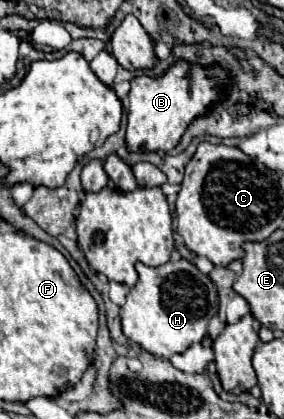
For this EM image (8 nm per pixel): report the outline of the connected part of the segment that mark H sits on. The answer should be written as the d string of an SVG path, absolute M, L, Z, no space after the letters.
M186 259L168 261L160 267L148 267L144 263L136 263L136 271L138 271L138 283L128 291L126 303L120 309L124 335L130 341L138 343L142 349L164 359L170 359L174 353L184 353L192 343L202 341L210 319L218 313L218 291L212 279Z

